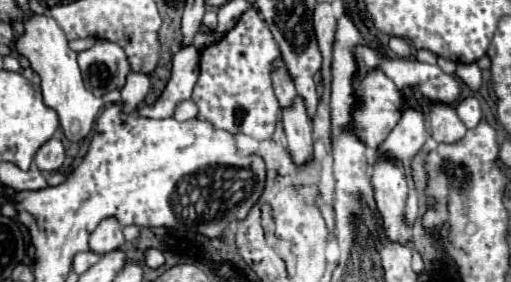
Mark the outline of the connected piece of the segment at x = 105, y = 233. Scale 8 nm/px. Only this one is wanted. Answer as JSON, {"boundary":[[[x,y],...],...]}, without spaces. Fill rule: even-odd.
{"boundary":[[[105,218],[103,222],[99,222],[99,226],[95,228],[95,232],[89,238],[89,246],[97,254],[107,254],[111,250],[121,248],[123,244],[125,244],[123,226],[119,226],[119,222],[115,222],[115,218]]]}

